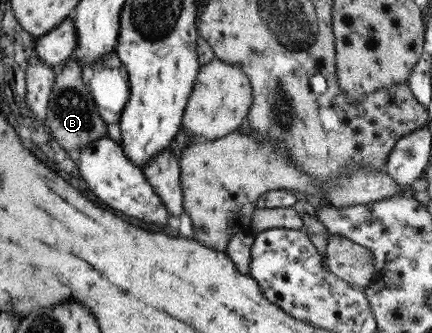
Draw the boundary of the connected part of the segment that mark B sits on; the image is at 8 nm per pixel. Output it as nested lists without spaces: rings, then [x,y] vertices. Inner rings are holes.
[[[68,61],[54,75],[54,84],[47,100],[45,122],[52,138],[67,152],[73,154],[82,145],[100,137],[106,136],[106,127],[98,116],[97,106],[81,79],[80,64]]]

